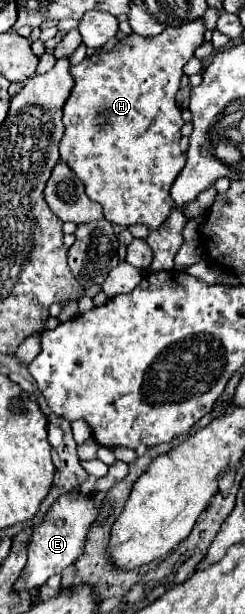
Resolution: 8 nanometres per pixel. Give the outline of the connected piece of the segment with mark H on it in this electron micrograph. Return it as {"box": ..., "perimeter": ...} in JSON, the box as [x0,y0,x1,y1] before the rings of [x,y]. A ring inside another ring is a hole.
{"box":[60,19,204,231],"perimeter":[[[200,19],[164,29],[164,33],[156,37],[140,37],[132,33],[118,41],[118,45],[108,53],[90,55],[70,69],[74,87],[64,103],[66,129],[60,141],[60,161],[76,173],[86,187],[86,195],[102,205],[104,217],[114,225],[130,227],[134,223],[142,223],[150,231],[156,231],[174,207],[170,187],[186,163],[186,155],[178,147],[182,137],[180,127],[184,121],[174,97],[180,89],[182,67],[194,57],[194,51],[202,43],[204,23]]]}

